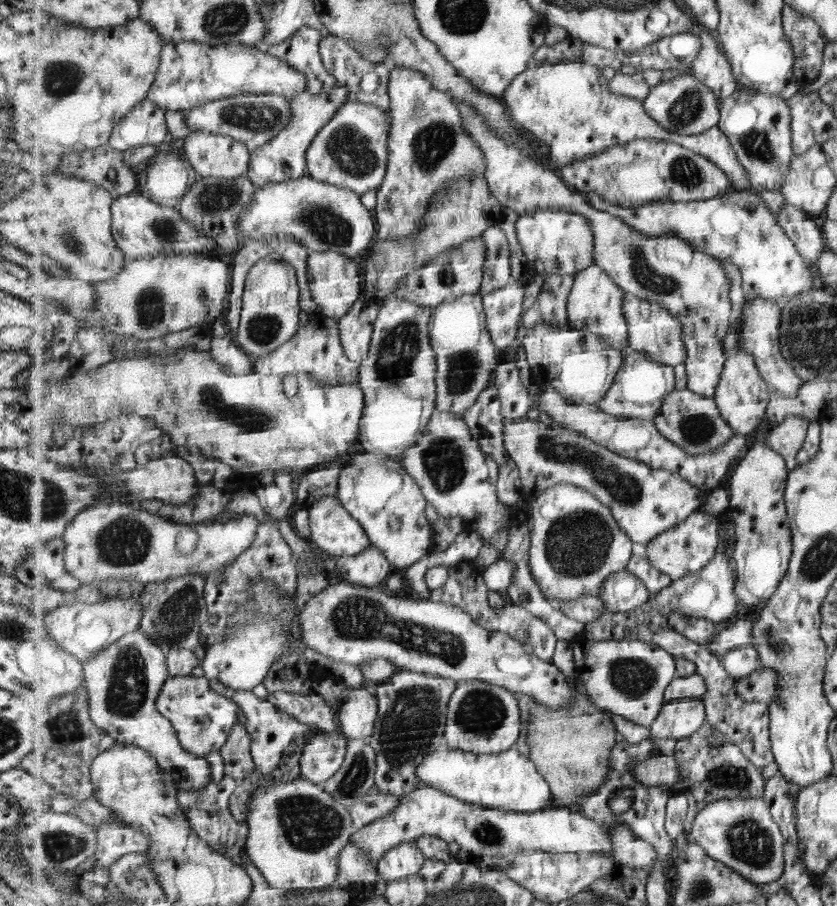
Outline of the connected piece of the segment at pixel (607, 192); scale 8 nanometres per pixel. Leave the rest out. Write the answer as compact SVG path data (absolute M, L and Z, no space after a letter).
M637 139L619 143L601 155L591 155L587 160L567 164L560 169L565 182L577 192L589 192L605 196L613 204L625 208L637 208L653 202L691 202L709 200L727 193L731 180L725 170L718 168L701 153L683 148L677 142Z

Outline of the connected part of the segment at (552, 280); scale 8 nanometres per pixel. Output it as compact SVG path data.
M545 276L545 284L535 304L524 311L525 326L531 329L539 322L561 328L568 324L568 298L574 285L575 276Z

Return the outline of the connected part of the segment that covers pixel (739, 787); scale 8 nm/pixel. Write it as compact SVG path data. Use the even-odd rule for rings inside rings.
M705 721L695 735L678 739L675 756L683 764L683 774L678 792L688 798L689 819L692 821L711 802L721 798L764 798L767 780L763 778L761 767L755 766L735 744L727 743L723 747L711 747L713 726Z

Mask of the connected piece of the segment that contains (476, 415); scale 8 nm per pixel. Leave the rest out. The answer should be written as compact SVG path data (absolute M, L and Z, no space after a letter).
M491 384L473 408L465 413L465 422L471 428L474 440L480 442L486 453L503 467L511 459L504 446L504 418L499 390Z

